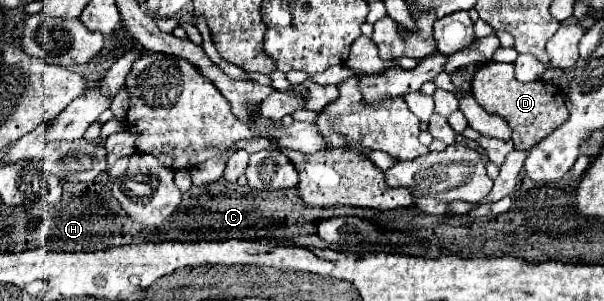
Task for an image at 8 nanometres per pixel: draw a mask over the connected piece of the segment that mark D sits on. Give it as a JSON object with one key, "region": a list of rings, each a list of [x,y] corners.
{"region":[[[487,62],[481,64],[471,82],[471,94],[475,102],[489,114],[503,116],[513,130],[513,144],[517,150],[529,150],[533,144],[549,136],[565,118],[569,118],[565,106],[565,94],[559,86],[549,82],[517,82],[513,76],[513,64]]]}

